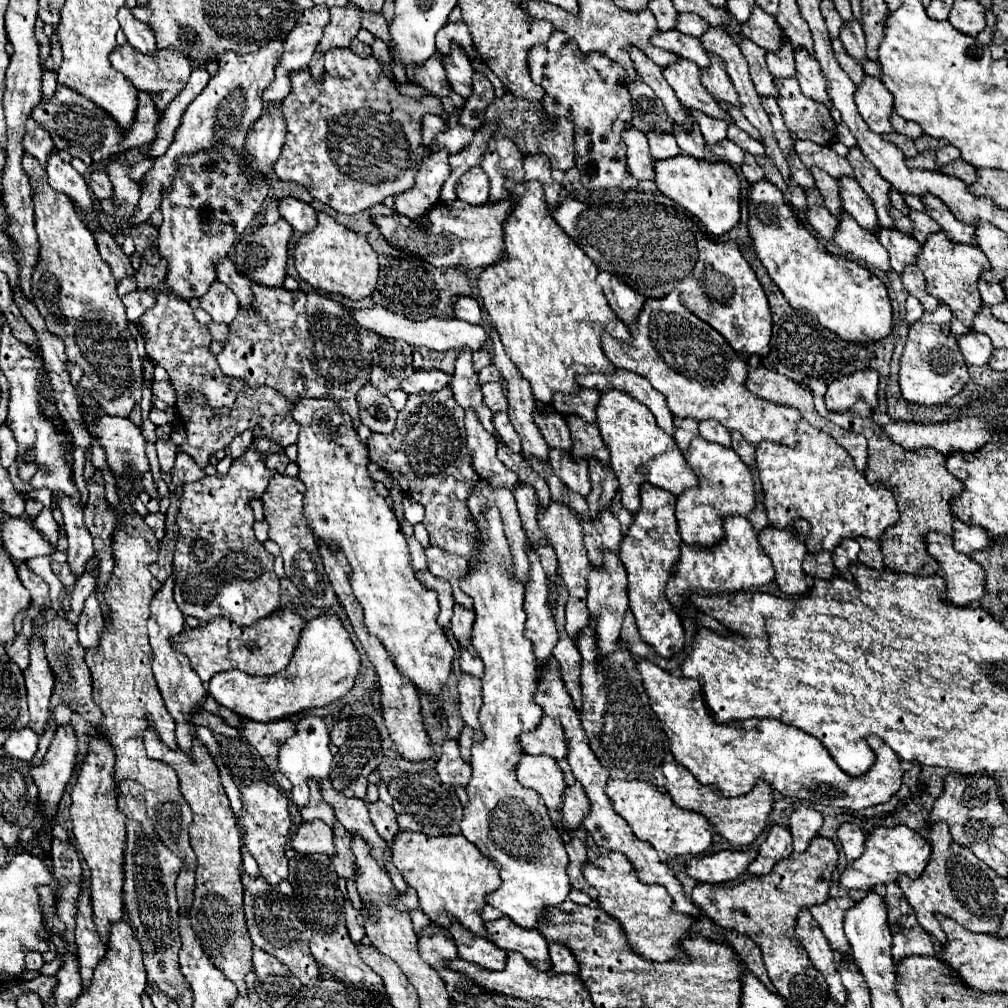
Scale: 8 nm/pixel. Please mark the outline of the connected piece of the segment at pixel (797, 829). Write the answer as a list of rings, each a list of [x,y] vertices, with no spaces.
[[[800,806],[798,810],[794,810],[790,816],[790,832],[794,838],[794,850],[796,852],[808,850],[808,844],[818,834],[820,826],[822,826],[820,812],[806,806]]]

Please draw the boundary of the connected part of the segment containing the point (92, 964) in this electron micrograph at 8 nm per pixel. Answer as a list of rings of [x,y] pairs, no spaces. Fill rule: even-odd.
[[[80,892],[80,912],[76,914],[76,944],[78,944],[78,964],[80,964],[80,976],[82,976],[82,988],[88,988],[92,980],[94,968],[100,964],[100,960],[106,956],[106,948],[98,938],[98,932],[92,922],[92,906],[88,892]]]

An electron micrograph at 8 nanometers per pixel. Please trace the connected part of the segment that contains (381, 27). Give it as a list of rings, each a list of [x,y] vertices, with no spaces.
[[[362,12],[362,28],[370,30],[376,38],[388,42],[390,34],[388,34],[388,22],[384,20],[382,14],[372,14],[372,12]]]

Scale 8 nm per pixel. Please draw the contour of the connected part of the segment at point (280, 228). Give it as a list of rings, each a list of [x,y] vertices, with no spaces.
[[[280,218],[276,224],[260,226],[252,234],[244,234],[236,246],[234,246],[234,264],[236,270],[242,276],[248,276],[250,282],[270,286],[270,288],[282,288],[284,278],[286,278],[286,258],[288,258],[288,240],[292,236],[290,224]]]

